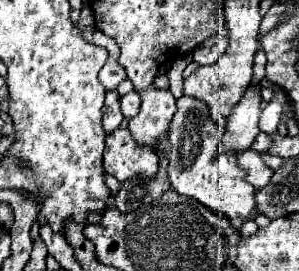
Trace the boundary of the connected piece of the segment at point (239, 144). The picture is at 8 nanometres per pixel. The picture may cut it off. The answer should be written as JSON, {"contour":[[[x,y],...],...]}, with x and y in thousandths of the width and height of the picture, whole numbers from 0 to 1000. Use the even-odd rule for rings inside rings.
{"contour":[[[836,314],[809,365],[789,380],[789,395],[776,402],[756,476],[749,476],[749,506],[742,506],[742,542],[749,550],[789,550],[789,557],[823,557],[843,520],[856,513],[856,498],[870,491],[863,476],[863,439],[870,439],[870,380],[876,380],[876,314]]]}

